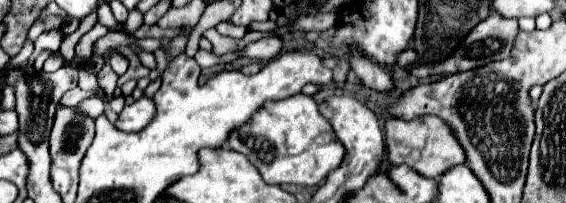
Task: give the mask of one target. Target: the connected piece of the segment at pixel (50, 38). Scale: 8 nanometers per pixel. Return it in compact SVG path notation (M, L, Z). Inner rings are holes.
M54 28L54 30L50 30L50 32L40 34L40 38L34 42L34 52L32 52L32 56L28 58L26 68L34 66L34 60L40 56L40 52L42 52L42 50L56 52L56 50L60 48L60 44L62 44L62 32L60 32L60 28Z

